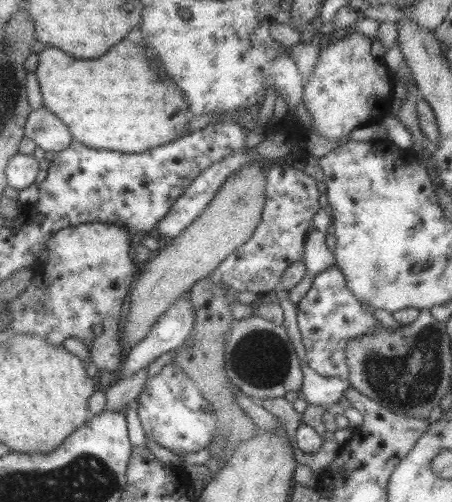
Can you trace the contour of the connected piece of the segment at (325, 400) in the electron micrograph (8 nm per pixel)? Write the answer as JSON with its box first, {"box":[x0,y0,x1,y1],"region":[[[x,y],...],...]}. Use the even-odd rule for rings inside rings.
{"box":[299,362,349,407],"region":[[[307,362],[301,364],[301,372],[303,380],[299,390],[308,404],[327,407],[332,403],[337,403],[349,386],[347,379],[318,375],[308,367]]]}

